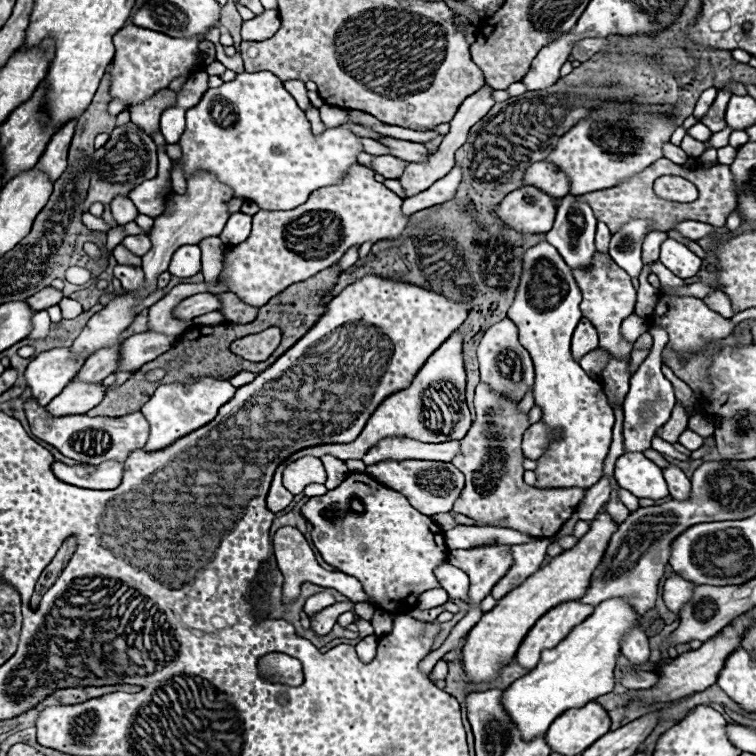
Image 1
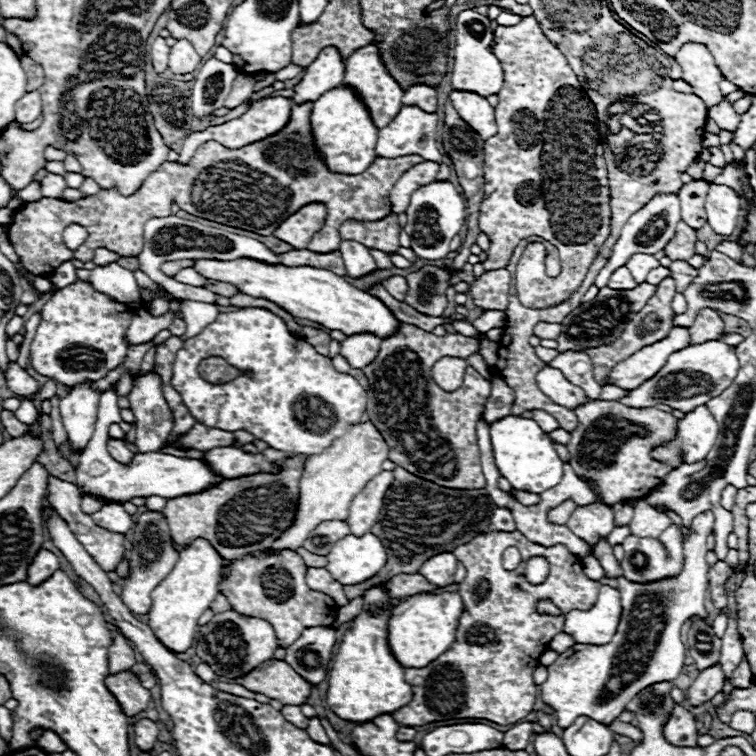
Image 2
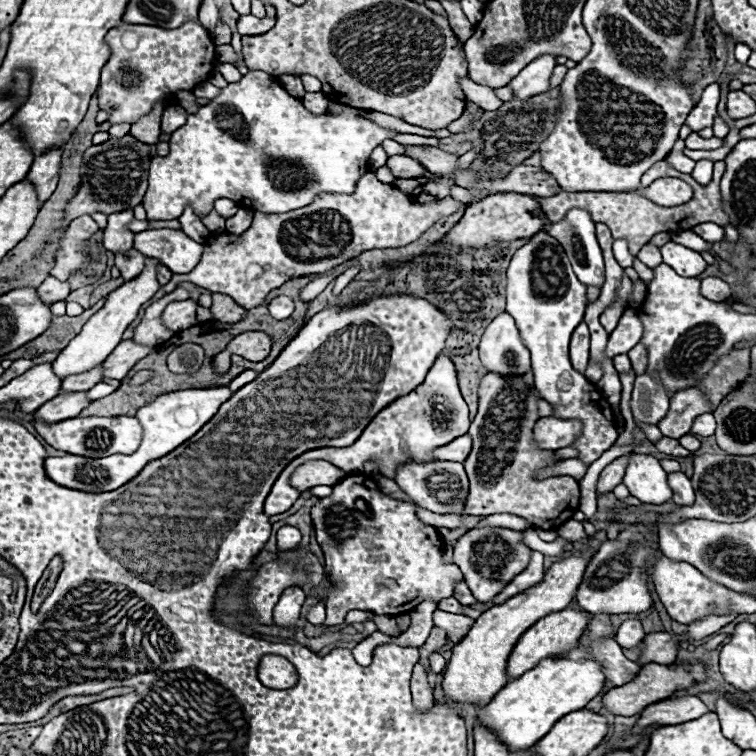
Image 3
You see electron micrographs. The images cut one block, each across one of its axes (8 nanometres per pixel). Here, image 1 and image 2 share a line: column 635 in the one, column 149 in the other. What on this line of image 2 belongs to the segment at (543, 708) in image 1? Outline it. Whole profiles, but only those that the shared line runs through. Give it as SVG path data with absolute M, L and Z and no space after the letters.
M198 538L186 550L180 552L178 562L174 564L174 570L152 592L152 608L148 612L148 626L150 630L154 630L156 638L168 650L182 654L194 646L198 618L204 614L204 610L208 610L210 602L220 594L218 582L220 582L222 566L224 566L224 560L210 546L210 542L206 542L204 538Z

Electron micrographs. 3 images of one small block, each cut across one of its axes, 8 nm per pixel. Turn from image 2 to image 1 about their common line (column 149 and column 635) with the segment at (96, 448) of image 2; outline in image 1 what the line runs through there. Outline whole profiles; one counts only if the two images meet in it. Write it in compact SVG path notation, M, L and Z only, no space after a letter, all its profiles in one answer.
M629 452L618 458L614 478L620 488L626 488L636 498L662 500L668 496L662 468L648 460L641 452Z

